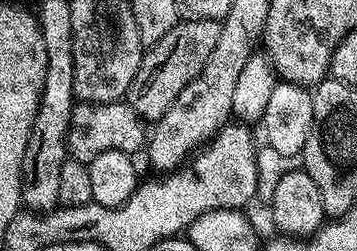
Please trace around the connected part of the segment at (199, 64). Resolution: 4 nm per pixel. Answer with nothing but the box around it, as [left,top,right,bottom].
[124,18,221,122]

